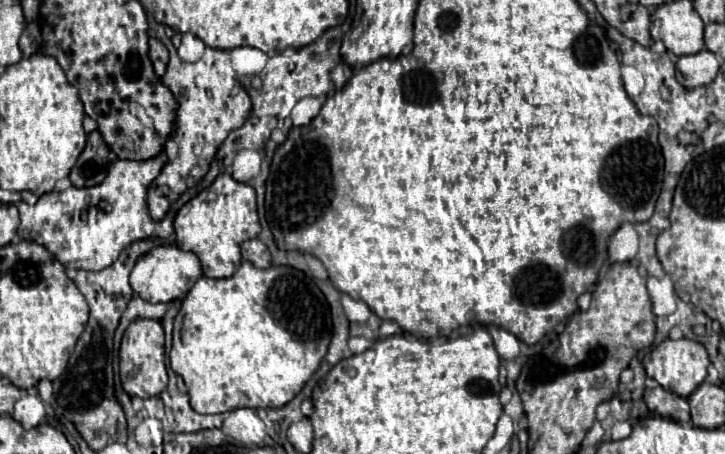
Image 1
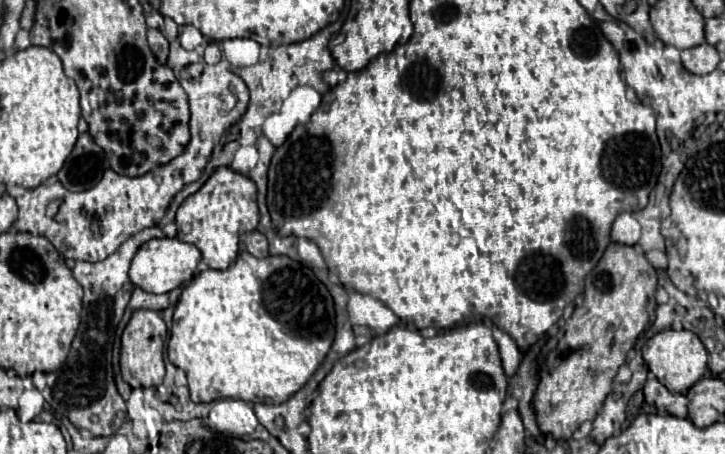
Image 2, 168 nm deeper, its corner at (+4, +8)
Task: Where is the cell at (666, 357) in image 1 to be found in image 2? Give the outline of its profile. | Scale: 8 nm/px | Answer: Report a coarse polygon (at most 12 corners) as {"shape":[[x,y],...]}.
{"shape":[[688,330],[658,332],[642,357],[670,392],[704,376],[708,352]]}

